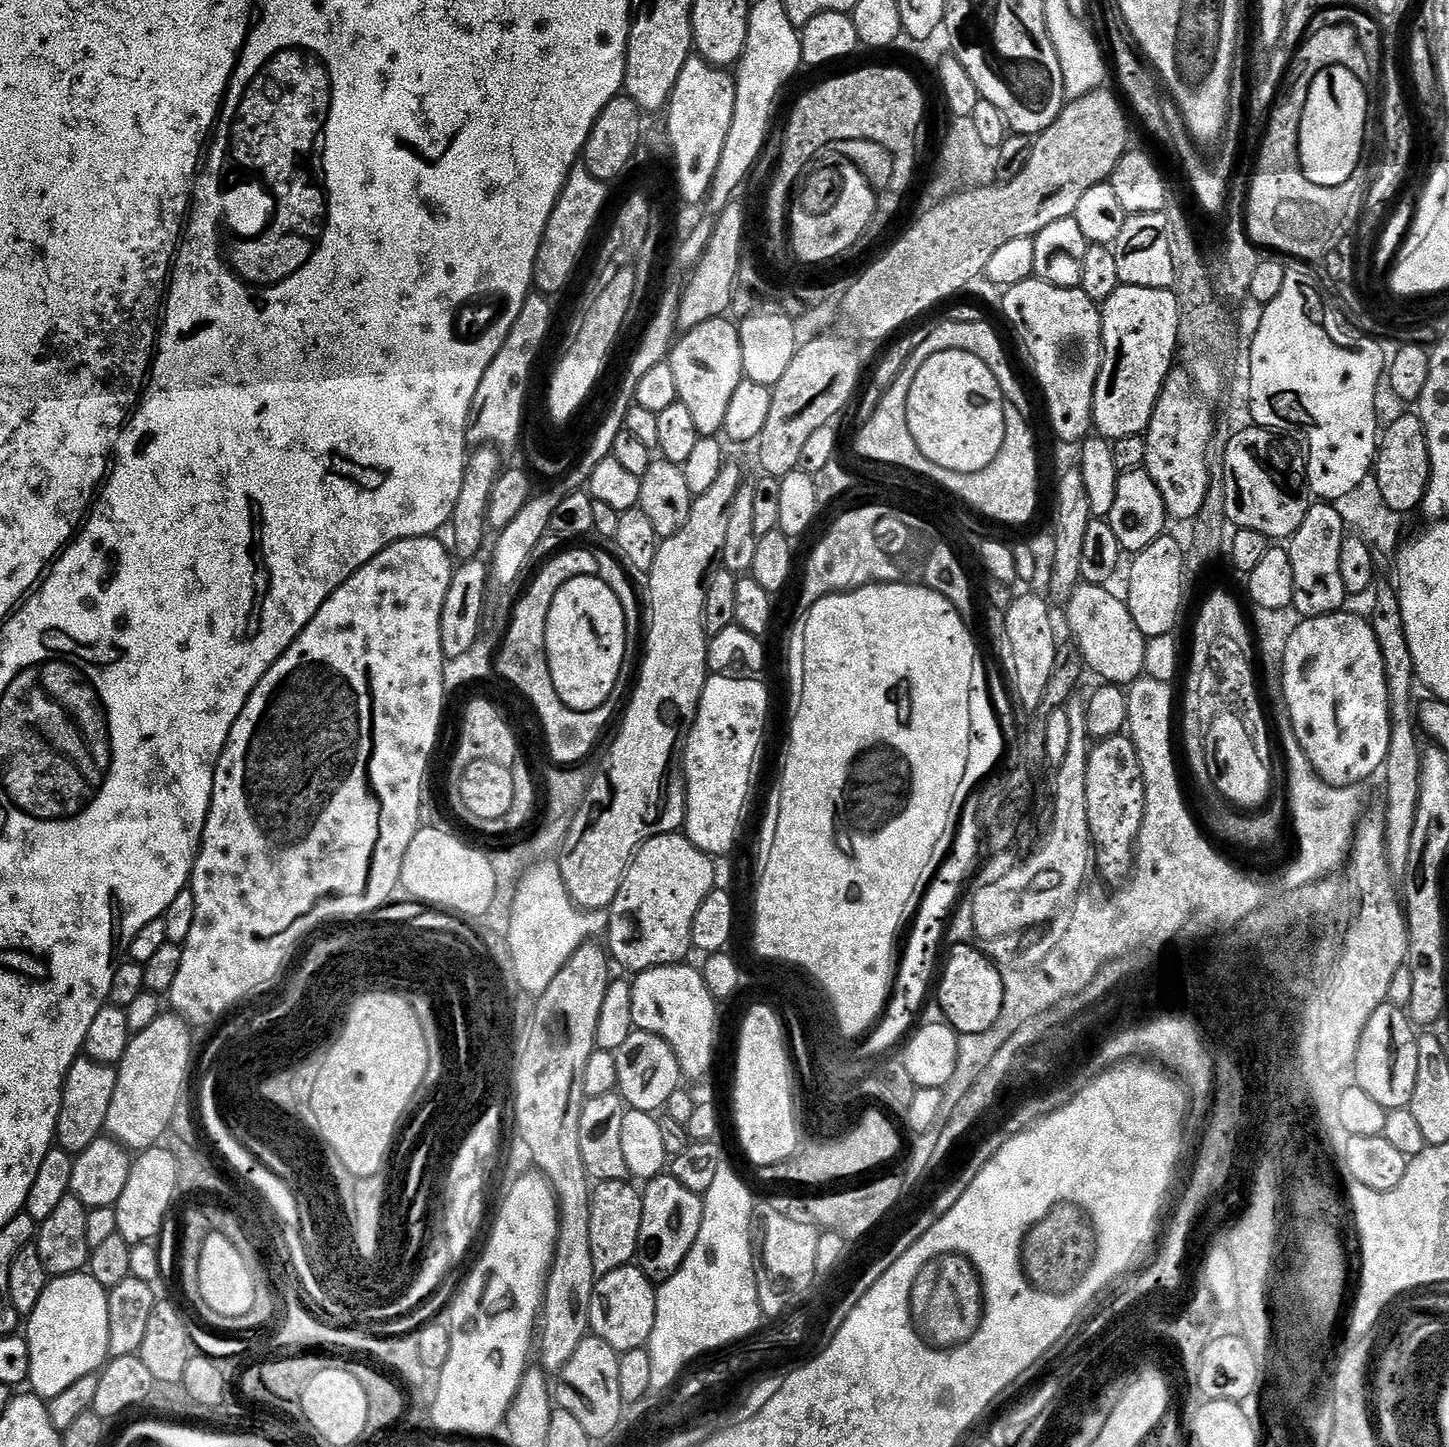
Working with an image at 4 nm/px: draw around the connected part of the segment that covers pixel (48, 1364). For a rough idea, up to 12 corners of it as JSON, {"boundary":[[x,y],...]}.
{"boundary":[[49,1279],[27,1383],[49,1402],[108,1363],[108,1289]]}

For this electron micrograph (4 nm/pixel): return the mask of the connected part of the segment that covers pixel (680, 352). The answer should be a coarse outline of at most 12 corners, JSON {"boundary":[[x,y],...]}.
{"boundary":[[739,327],[685,331],[666,362],[701,437],[724,427],[745,379]]}

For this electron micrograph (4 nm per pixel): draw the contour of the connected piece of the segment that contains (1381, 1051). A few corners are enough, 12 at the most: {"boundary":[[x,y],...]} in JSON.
{"boundary":[[1380,1004],[1356,1040],[1355,1083],[1386,1109],[1409,1107],[1418,1032]]}

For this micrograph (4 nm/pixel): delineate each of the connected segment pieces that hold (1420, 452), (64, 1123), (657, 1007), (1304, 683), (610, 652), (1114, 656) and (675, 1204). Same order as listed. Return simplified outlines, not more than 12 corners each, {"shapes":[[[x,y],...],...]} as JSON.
{"shapes":[[[1419,415],[1378,440],[1374,475],[1386,506],[1421,507],[1430,450]],[[78,1058],[64,1078],[55,1143],[69,1154],[104,1132],[116,1068]],[[699,967],[635,973],[633,1029],[662,1038],[685,1077],[716,1060],[716,1008]],[[1348,611],[1301,619],[1284,697],[1336,788],[1387,762],[1378,638]],[[599,576],[554,594],[546,658],[579,712],[605,707],[628,655]],[[1079,583],[1071,639],[1101,681],[1145,675],[1148,640],[1127,603]],[[661,1174],[642,1188],[634,1261],[669,1280],[702,1230],[703,1195]]]}

